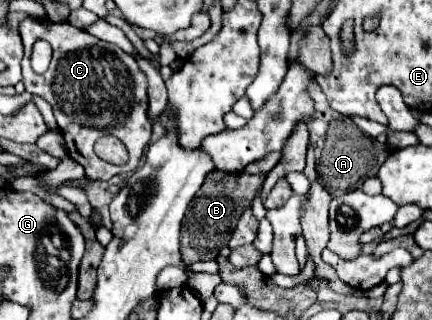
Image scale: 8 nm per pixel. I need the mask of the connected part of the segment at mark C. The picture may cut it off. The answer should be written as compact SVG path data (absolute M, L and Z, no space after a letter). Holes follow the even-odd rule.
M27 18L21 22L19 32L24 47L25 90L29 94L45 98L51 104L69 156L79 162L85 168L87 178L93 180L109 180L115 174L133 172L139 166L143 148L151 138L151 120L147 114L147 78L141 72L137 60L123 52L119 46L103 42L87 30L81 30L69 22L43 26ZM38 39L47 40L53 46L53 60L45 74L35 74L30 64L32 47ZM105 134L113 134L121 142L125 142L129 150L129 162L125 166L109 164L93 152L93 144Z

